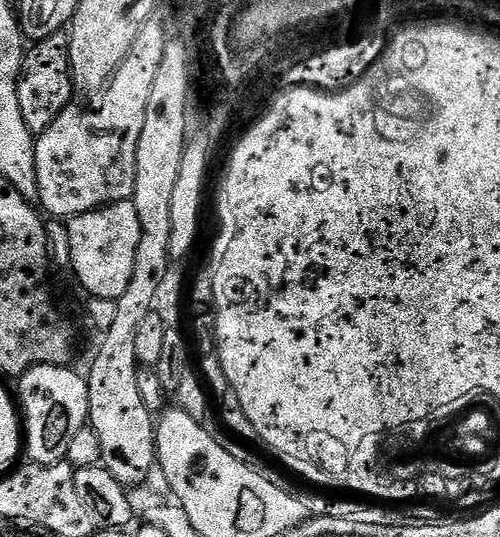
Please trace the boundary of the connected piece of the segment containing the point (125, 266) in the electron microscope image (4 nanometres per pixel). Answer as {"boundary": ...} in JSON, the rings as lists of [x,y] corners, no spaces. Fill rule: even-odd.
{"boundary":[[[134,202],[98,207],[95,211],[77,215],[65,227],[66,239],[70,242],[70,259],[87,296],[115,301],[124,297],[124,289],[128,289],[128,281],[132,281],[136,249],[140,249],[140,217]]]}

